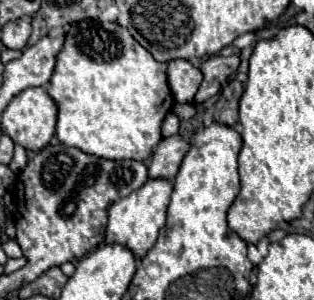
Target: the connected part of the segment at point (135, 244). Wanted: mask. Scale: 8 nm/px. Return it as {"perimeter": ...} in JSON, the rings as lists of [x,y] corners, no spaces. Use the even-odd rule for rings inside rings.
{"perimeter":[[[148,180],[142,188],[130,192],[126,198],[114,202],[108,208],[108,224],[106,224],[106,244],[122,244],[126,246],[136,260],[146,256],[146,252],[154,246],[158,238],[158,228],[166,222],[166,204],[170,202],[172,182],[168,180]]]}

